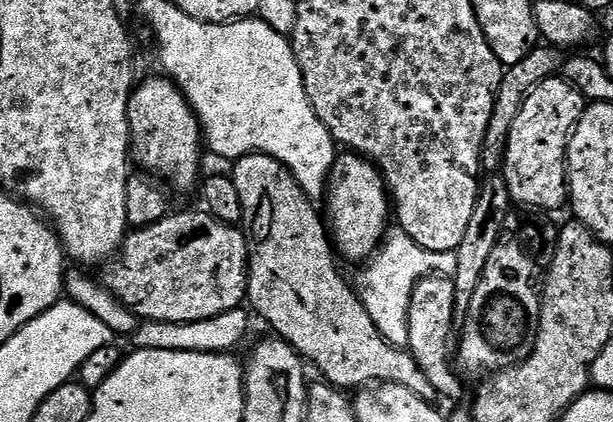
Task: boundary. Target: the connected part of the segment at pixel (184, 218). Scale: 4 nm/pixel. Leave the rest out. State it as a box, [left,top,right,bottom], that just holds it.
[102,210,248,322]

